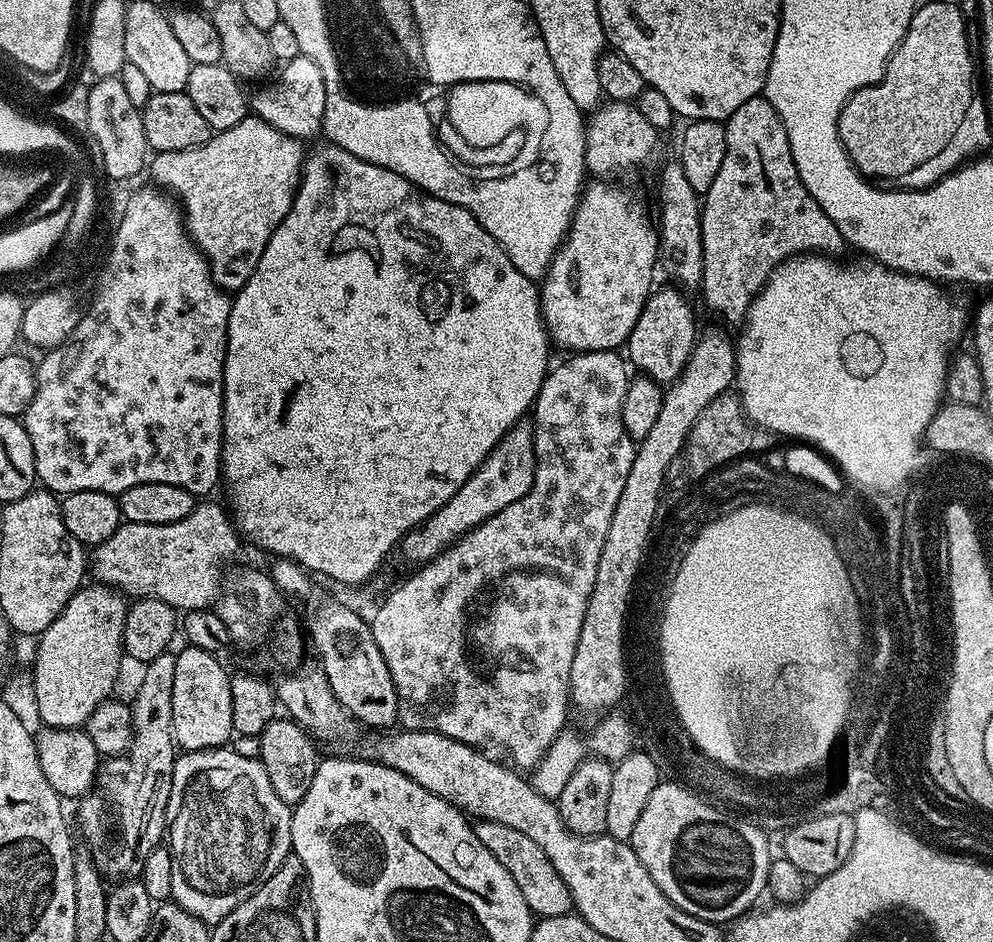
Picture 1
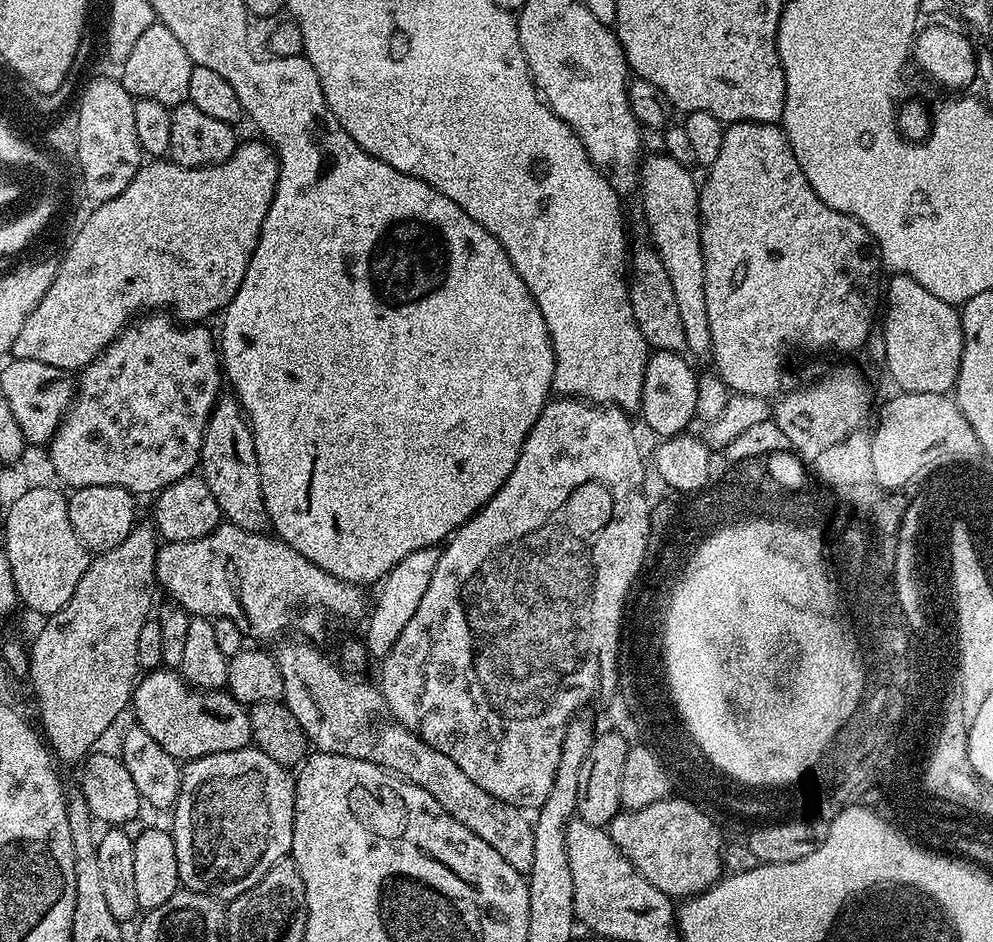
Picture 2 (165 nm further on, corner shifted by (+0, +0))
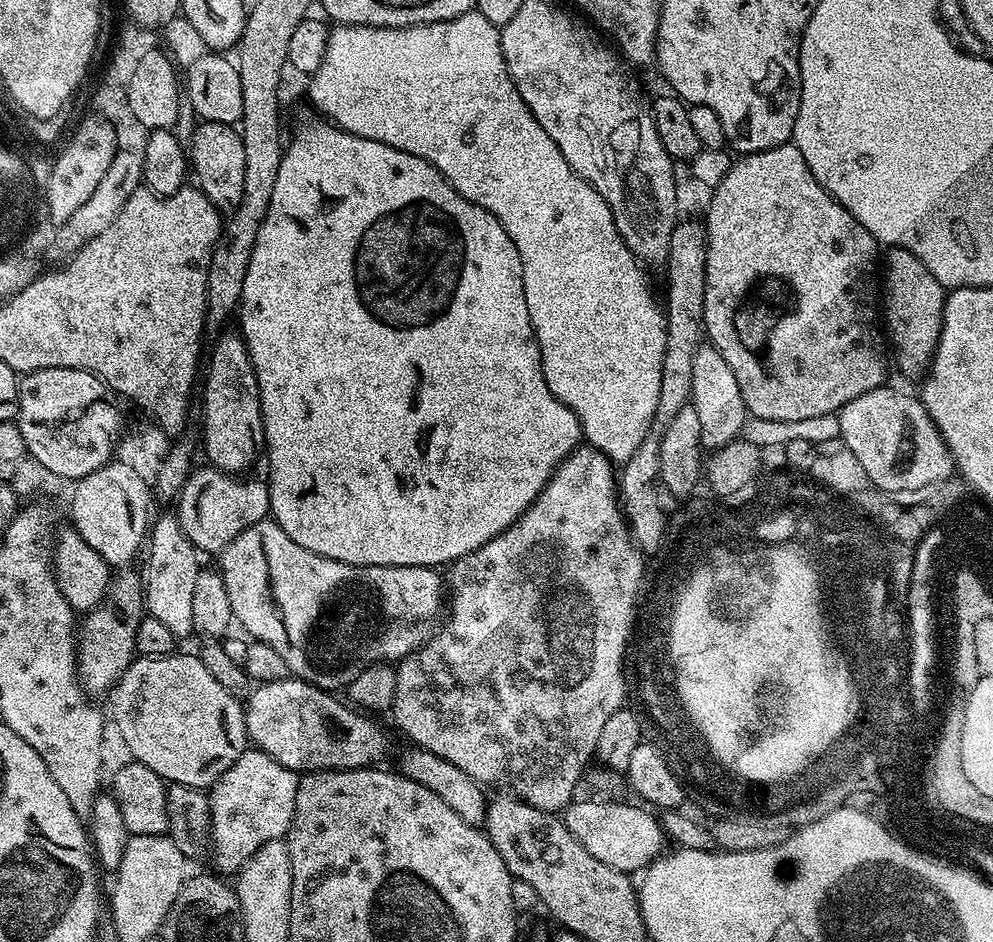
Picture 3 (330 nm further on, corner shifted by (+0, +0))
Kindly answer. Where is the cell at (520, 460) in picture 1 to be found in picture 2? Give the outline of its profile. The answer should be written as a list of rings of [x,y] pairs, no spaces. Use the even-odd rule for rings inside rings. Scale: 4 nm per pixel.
[[[423,548],[414,550],[414,554],[406,554],[398,566],[394,566],[388,571],[379,585],[380,597],[376,600],[376,605],[371,605],[370,615],[367,617],[368,629],[362,633],[364,645],[368,647],[369,657],[383,658],[390,654],[394,642],[398,642],[398,634],[414,618],[414,610],[418,610],[418,602],[422,602],[422,594],[426,594],[426,586],[430,586],[430,578],[434,578],[434,570],[438,566],[438,558],[441,549]],[[372,612],[372,617],[371,616]]]

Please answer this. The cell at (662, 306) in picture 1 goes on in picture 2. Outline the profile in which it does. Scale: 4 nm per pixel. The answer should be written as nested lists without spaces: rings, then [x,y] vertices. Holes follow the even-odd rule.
[[[653,351],[648,357],[642,382],[642,398],[638,409],[644,415],[650,431],[656,438],[678,436],[689,431],[692,419],[696,416],[696,407],[700,404],[700,388],[696,385],[696,372],[684,361],[678,352]]]

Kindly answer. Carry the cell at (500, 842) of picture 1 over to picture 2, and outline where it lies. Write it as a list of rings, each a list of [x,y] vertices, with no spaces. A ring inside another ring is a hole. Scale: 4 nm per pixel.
[[[300,638],[292,639],[296,640],[285,639],[285,644],[274,652],[278,670],[282,670],[282,702],[290,710],[290,714],[298,718],[298,726],[302,726],[315,751],[353,756],[376,764],[385,772],[390,772],[402,780],[409,780],[414,786],[426,790],[426,794],[430,794],[430,798],[434,798],[434,802],[438,802],[438,806],[442,806],[442,810],[446,810],[450,818],[462,822],[462,826],[466,826],[470,834],[478,834],[478,838],[482,838],[486,846],[494,846],[494,850],[498,850],[498,854],[502,854],[502,858],[506,858],[506,862],[510,862],[514,870],[521,874],[528,873],[530,866],[534,866],[534,830],[533,821],[525,809],[510,806],[494,798],[494,794],[486,794],[486,790],[482,790],[482,786],[476,785],[475,782],[470,782],[469,776],[452,759],[446,758],[442,750],[434,750],[434,746],[422,742],[422,738],[418,738],[406,726],[399,724],[375,683],[367,684],[366,681],[360,680],[364,678],[349,674],[339,663],[331,664],[316,649],[315,643],[305,642]]]

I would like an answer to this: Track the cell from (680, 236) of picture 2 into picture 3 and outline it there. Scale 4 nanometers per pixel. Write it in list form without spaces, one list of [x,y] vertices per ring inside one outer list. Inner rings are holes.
[[[707,342],[701,343],[700,349],[694,354],[690,407],[698,414],[698,423],[702,426],[700,443],[708,450],[721,448],[737,439],[749,419],[748,407],[742,402],[742,390],[738,390],[738,378],[734,378],[734,370],[726,366],[726,358],[722,358],[722,354],[718,354],[718,350]]]

